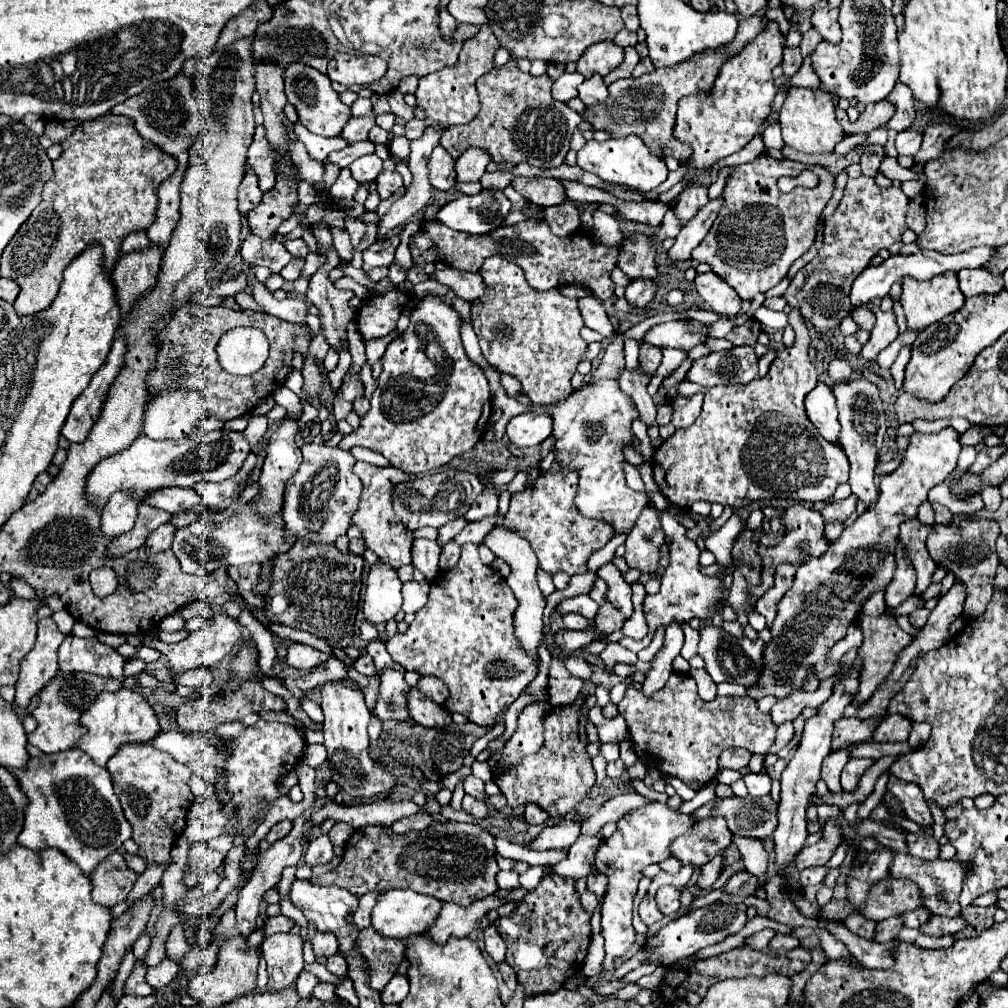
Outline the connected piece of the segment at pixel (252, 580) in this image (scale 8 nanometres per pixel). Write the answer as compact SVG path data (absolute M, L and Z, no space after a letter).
M249 563L249 565L241 565L241 567L227 567L229 577L237 583L239 593L243 595L243 599L249 603L249 607L263 607L263 599L257 597L253 593L253 587L259 581L259 563Z

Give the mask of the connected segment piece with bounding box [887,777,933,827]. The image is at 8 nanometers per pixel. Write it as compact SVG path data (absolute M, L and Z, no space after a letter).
M889 777L887 789L897 797L899 805L903 807L905 817L913 819L921 827L931 827L933 825L931 811L929 811L927 803L923 801L923 793L919 791L917 785L907 783L907 781L899 779L899 777Z

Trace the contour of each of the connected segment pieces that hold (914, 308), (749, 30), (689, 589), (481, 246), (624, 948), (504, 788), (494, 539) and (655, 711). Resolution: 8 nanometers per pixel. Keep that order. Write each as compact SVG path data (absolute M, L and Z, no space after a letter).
M941 273L929 281L903 279L901 307L909 331L923 331L931 323L963 307L963 293L955 273Z
M753 15L745 21L739 21L739 29L731 43L717 47L717 49L705 49L701 53L695 53L683 65L667 67L667 69L655 69L653 73L641 75L641 77L629 77L629 79L617 79L609 85L609 99L603 109L585 109L583 119L593 125L593 129L607 129L609 133L615 133L615 137L625 137L629 133L639 135L645 145L651 149L651 153L657 153L659 157L675 157L677 161L685 161L687 149L685 145L679 145L679 141L673 139L673 125L675 125L675 113L677 113L677 101L685 95L691 95L701 89L711 89L721 65L737 55L749 41L753 41L765 27L769 25L769 19L763 15Z
M675 505L667 507L667 511L661 515L661 525L671 543L669 543L669 565L665 567L665 573L661 577L661 591L657 595L645 597L645 617L647 617L651 633L659 625L669 625L671 619L687 623L693 617L697 617L697 619L711 617L717 601L721 599L721 595L725 591L725 581L721 577L701 573L701 563L699 563L701 551L699 551L697 543L687 537L687 529L681 523L681 519L685 516L686 513Z
M427 219L411 237L409 251L413 257L413 265L419 269L429 263L437 263L439 257L443 257L443 261L449 263L449 267L453 269L477 273L487 257L501 255L507 257L507 261L517 263L525 271L529 285L537 291L547 291L561 285L585 285L599 299L609 299L615 291L615 283L609 275L611 269L617 265L617 251L599 245L589 233L585 237L581 231L565 239L555 237L551 235L547 221L521 221L513 227L499 227L491 233L471 237L469 233L455 233L447 229L447 225L437 219Z
M647 803L641 809L629 811L625 817L617 821L617 831L601 843L595 853L595 869L607 877L607 891L601 905L601 935L605 937L605 961L599 975L589 977L587 985L595 987L603 973L615 967L615 959L625 955L635 943L635 929L631 925L633 917L633 899L637 895L639 879L643 877L643 867L651 863L661 863L671 857L671 841L685 833L691 825L695 825L695 817L689 813L679 813L679 809L667 807L663 803Z
M571 705L553 709L551 717L547 717L543 749L537 755L525 757L519 763L519 769L511 769L511 773L503 773L495 779L509 805L537 803L549 813L549 817L563 817L589 795L595 783L595 771L585 745L579 741L577 723L579 711Z
M497 525L491 535L485 537L483 541L499 559L503 559L511 567L511 575L507 577L507 585L517 597L517 611L513 615L513 627L515 627L515 639L519 641L519 647L533 659L539 659L539 645L543 639L543 611L545 611L545 597L537 585L535 577L535 555L531 553L531 547L523 537L519 537L515 531L503 529Z
M673 671L667 685L645 697L635 685L627 685L625 697L619 703L619 713L625 717L633 747L637 757L649 765L657 767L663 775L671 775L687 783L691 789L701 789L705 783L713 781L719 773L719 755L729 747L745 747L751 753L767 753L775 741L775 723L769 713L761 713L757 701L751 697L715 697L715 701L703 701L697 695L697 685L687 673Z

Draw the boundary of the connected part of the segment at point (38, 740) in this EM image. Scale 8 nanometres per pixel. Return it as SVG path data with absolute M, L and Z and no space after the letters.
M57 671L55 677L39 691L39 705L33 709L33 717L37 721L37 729L27 735L27 741L35 747L39 747L43 753L57 753L67 751L75 747L77 739L87 732L87 729L79 725L81 713L91 705L99 693L103 691L119 691L123 687L121 681L99 677L93 673L63 673Z

